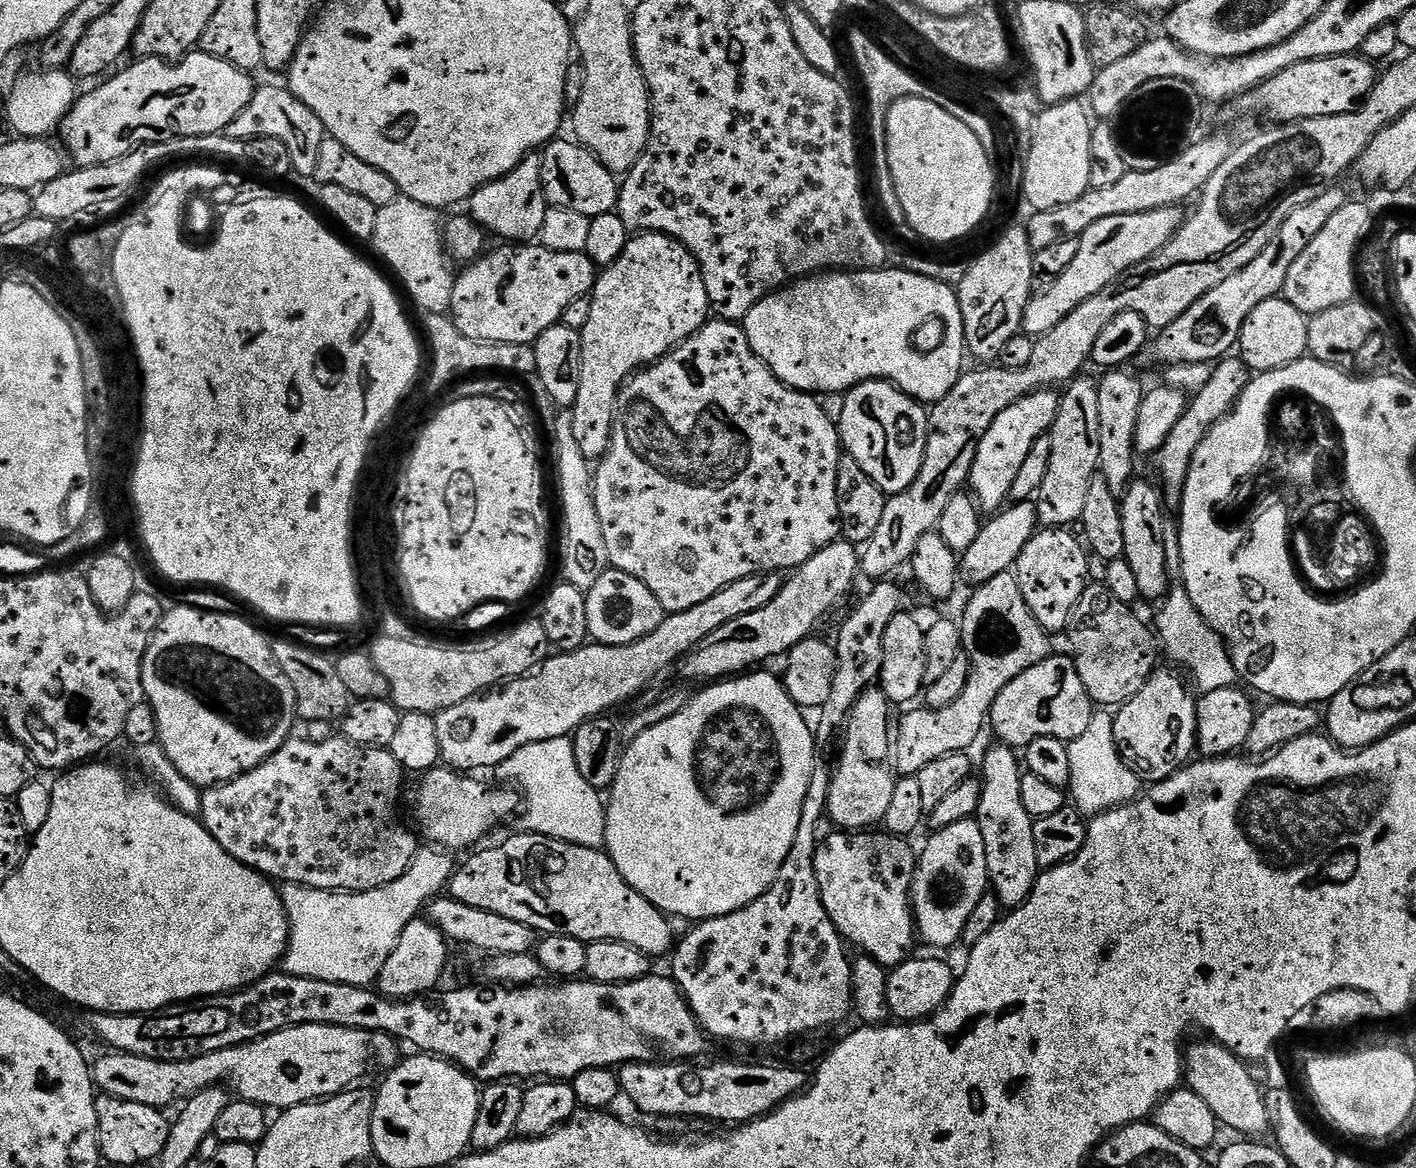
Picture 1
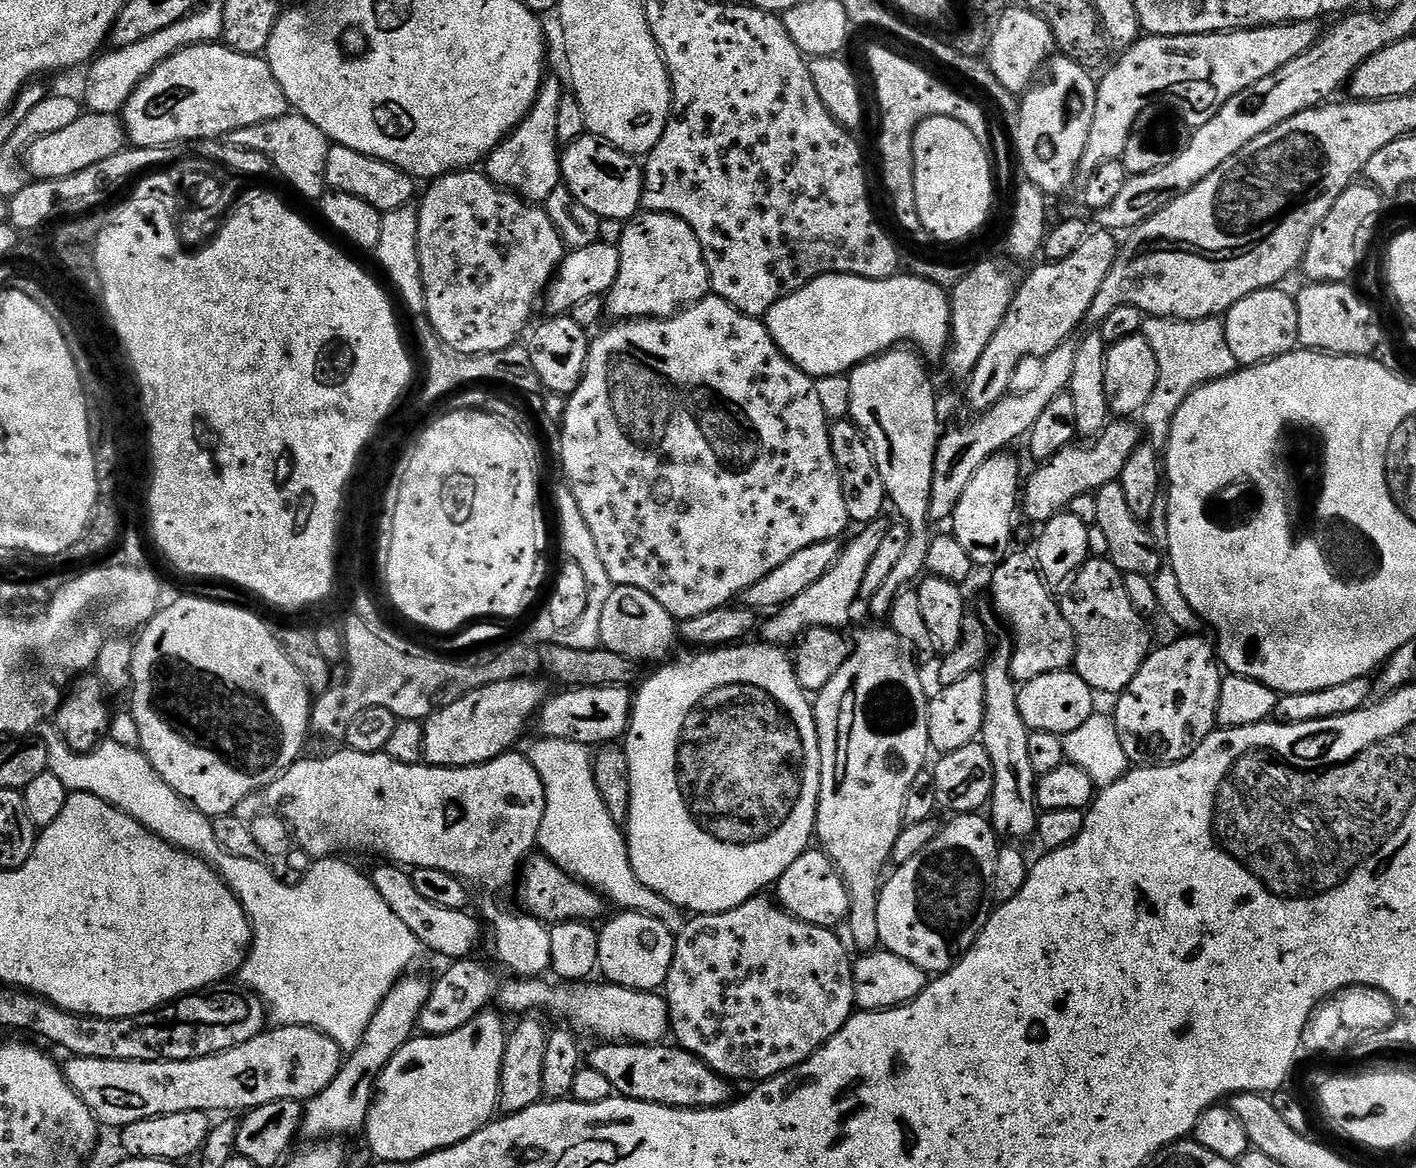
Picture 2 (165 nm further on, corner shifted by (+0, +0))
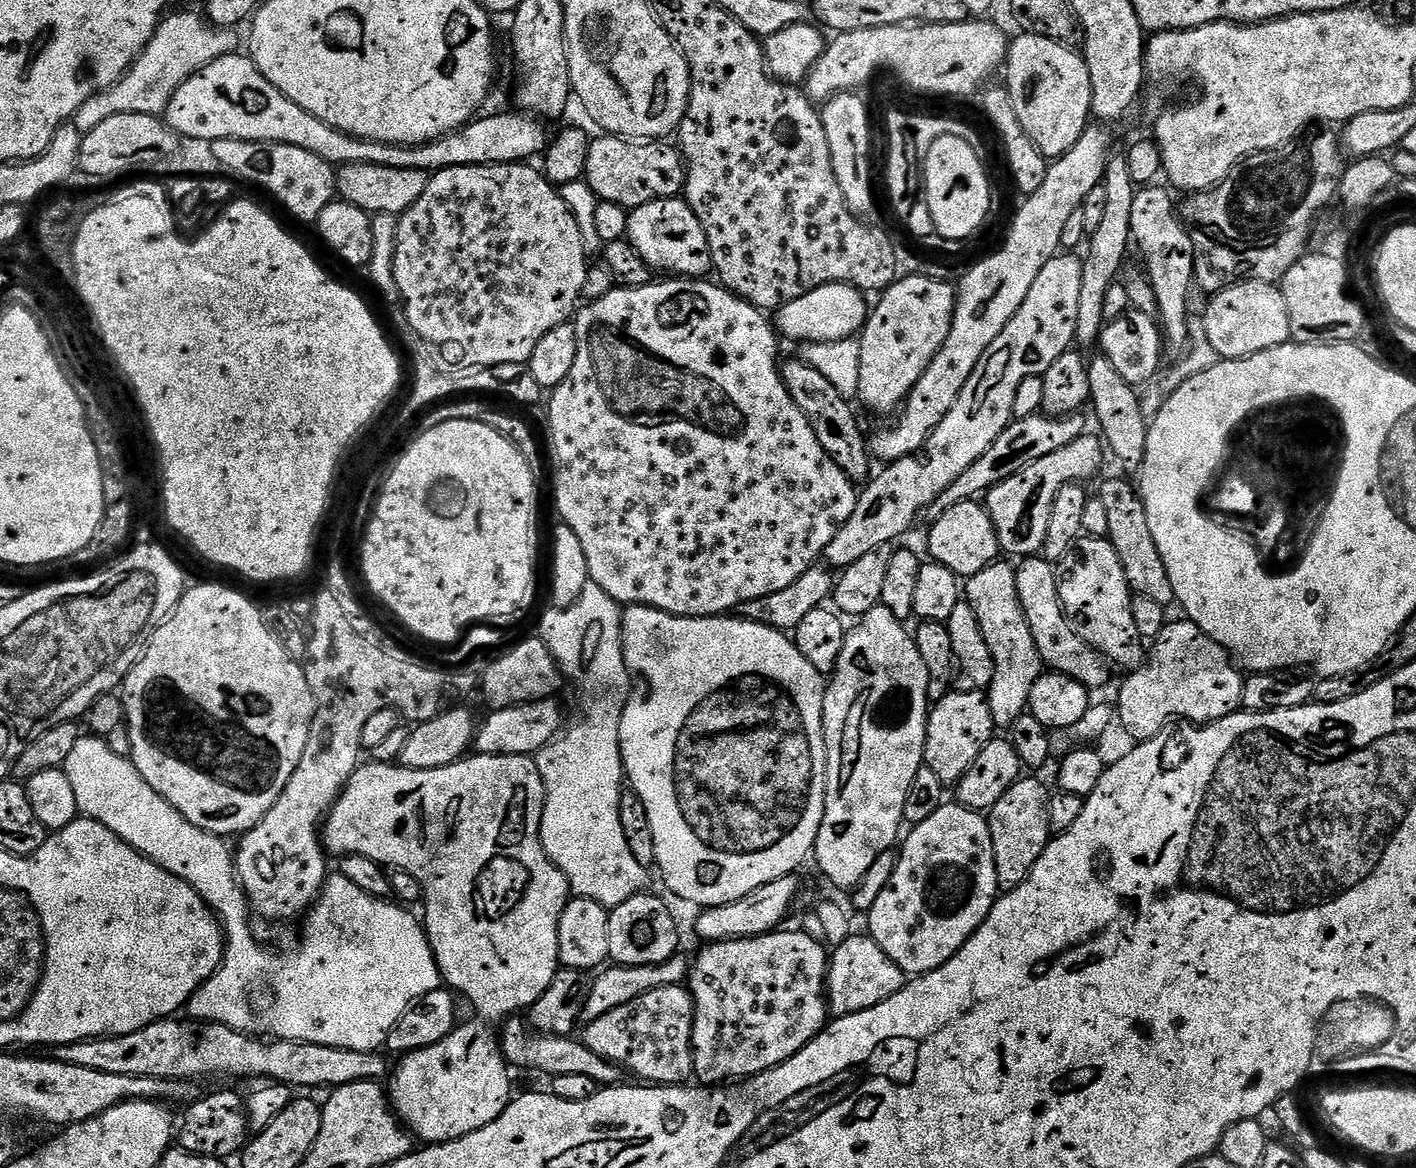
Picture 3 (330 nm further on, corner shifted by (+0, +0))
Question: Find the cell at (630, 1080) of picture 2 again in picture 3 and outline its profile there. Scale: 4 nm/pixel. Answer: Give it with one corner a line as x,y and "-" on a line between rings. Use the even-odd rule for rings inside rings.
509,1018
504,1021
498,1039
500,1051
513,1069
529,1068
532,1072
541,1072
545,1078
562,1074
583,1074
585,1078
594,1078
597,1086
616,1086
621,1083
621,1069
606,1058
598,1058
592,1048
572,1036
537,1034
523,1019

